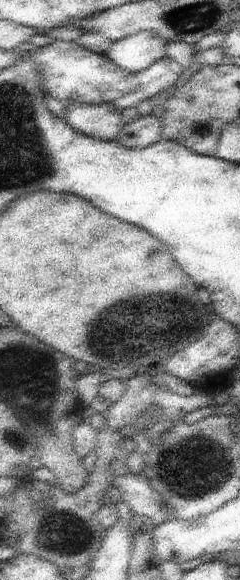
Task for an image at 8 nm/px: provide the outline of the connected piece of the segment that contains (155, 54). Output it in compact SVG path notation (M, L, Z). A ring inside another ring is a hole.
M149 30L139 31L115 41L105 57L129 73L141 73L167 55L167 41Z

